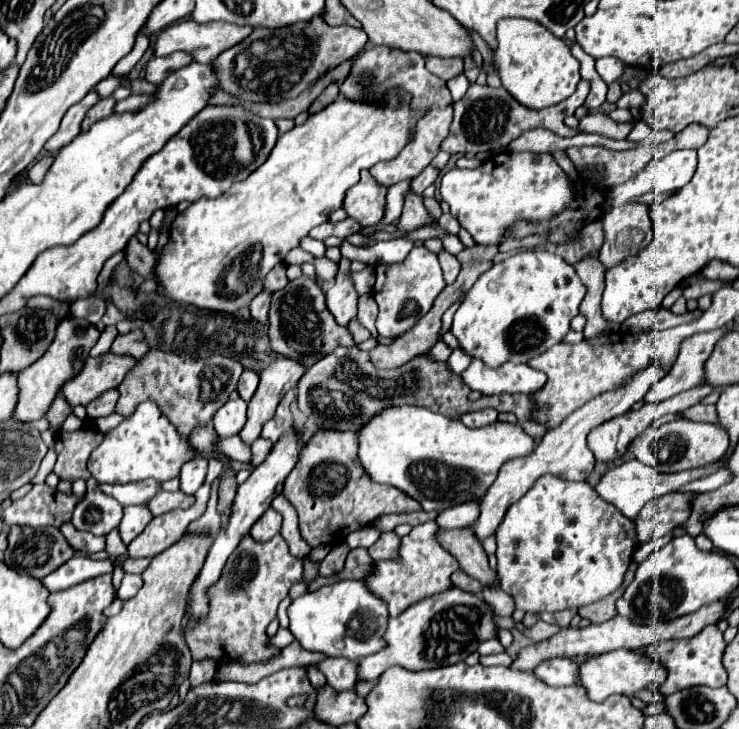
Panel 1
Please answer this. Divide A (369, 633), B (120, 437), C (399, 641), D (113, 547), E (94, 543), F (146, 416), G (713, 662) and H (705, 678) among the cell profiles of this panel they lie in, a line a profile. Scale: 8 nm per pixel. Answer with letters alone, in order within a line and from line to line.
A
B F
C
D
E
G H

